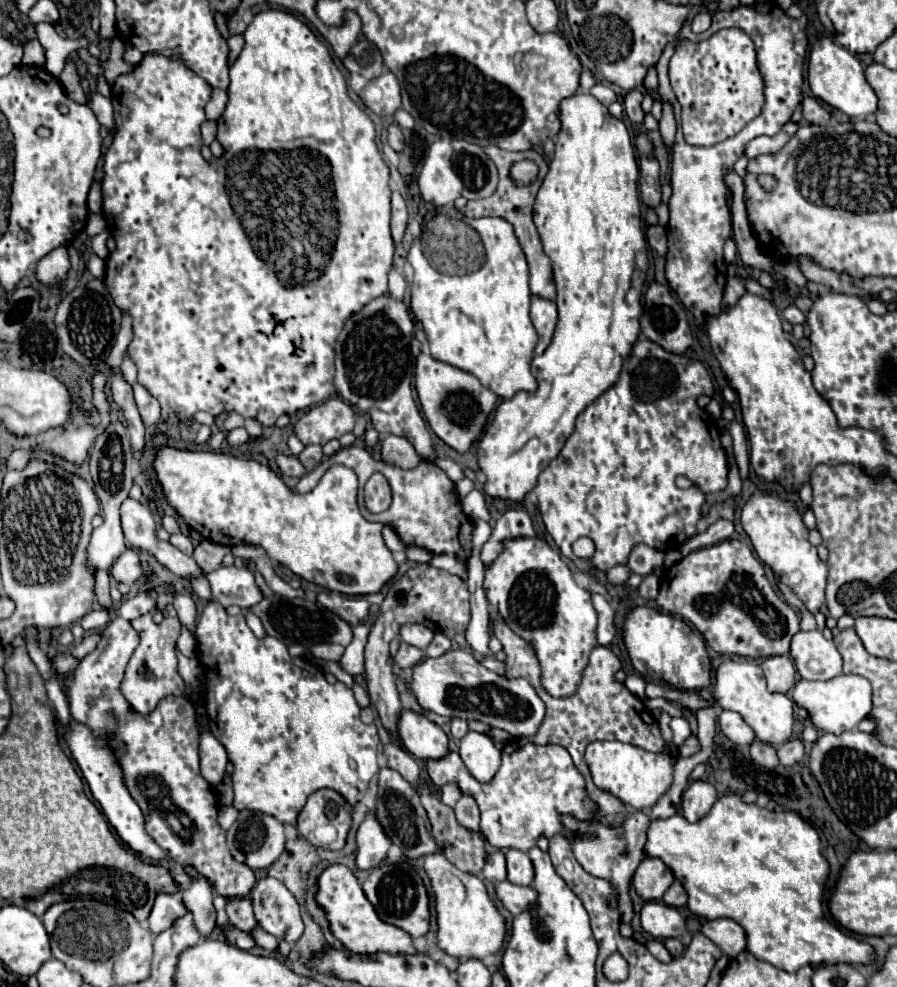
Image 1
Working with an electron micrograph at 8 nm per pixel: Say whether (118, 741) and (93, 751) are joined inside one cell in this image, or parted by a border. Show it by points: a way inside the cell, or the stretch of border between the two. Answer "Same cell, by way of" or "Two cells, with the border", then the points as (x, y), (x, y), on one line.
Two cells, with the border (83, 726), (89, 728), (93, 738), (96, 738), (98, 741), (106, 740), (106, 747), (115, 757), (116, 763), (120, 766), (120, 771)

